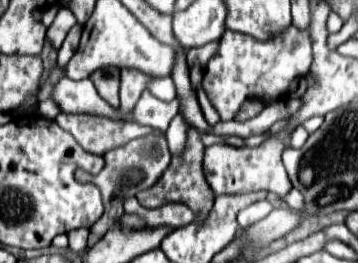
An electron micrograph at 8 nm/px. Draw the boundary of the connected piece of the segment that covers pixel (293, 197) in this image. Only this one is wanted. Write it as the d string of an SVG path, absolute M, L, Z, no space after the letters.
M290 189L290 193L286 195L286 197L282 197L282 201L288 205L288 207L292 207L292 209L302 209L302 203L304 203L304 199L302 199L302 193L298 191L298 189Z

